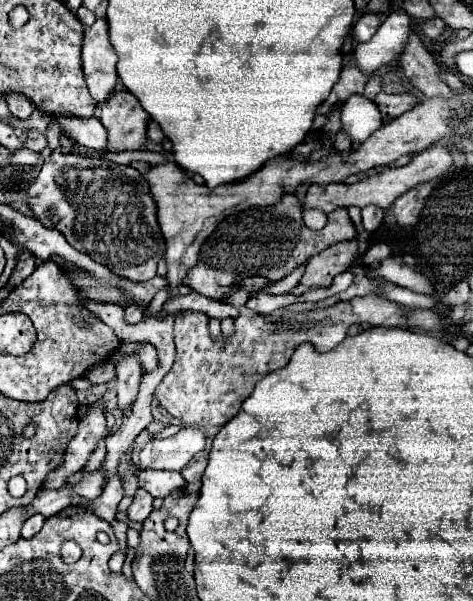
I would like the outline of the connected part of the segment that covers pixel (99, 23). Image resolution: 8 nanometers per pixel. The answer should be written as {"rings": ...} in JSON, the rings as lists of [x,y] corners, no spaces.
{"rings":[[[98,18],[90,28],[86,28],[82,66],[92,98],[96,102],[104,102],[118,82],[116,54],[110,44],[106,18]]]}

